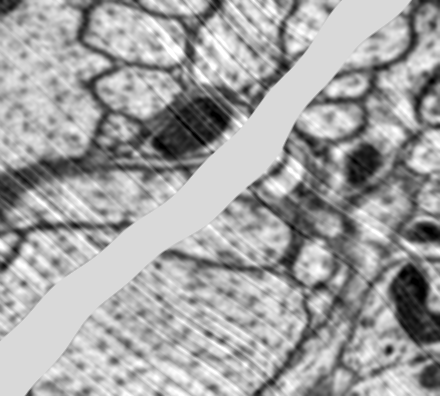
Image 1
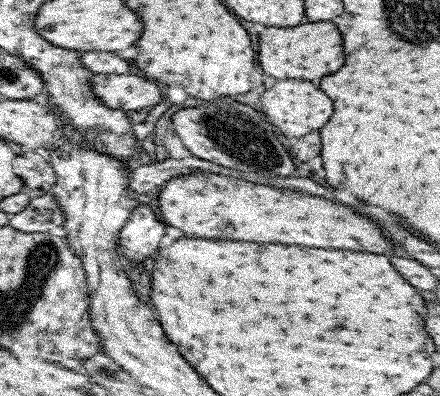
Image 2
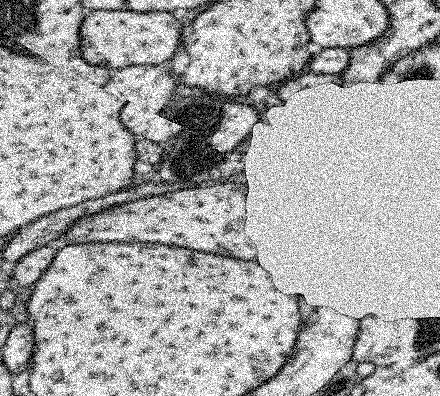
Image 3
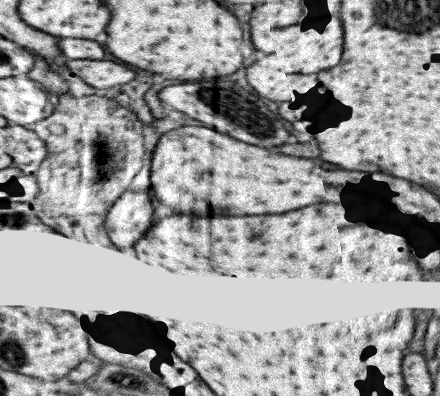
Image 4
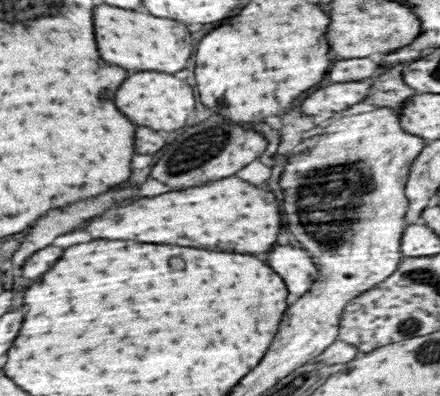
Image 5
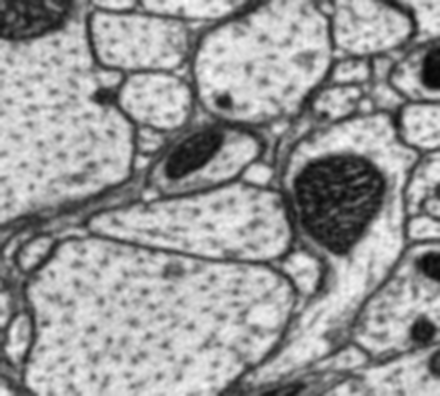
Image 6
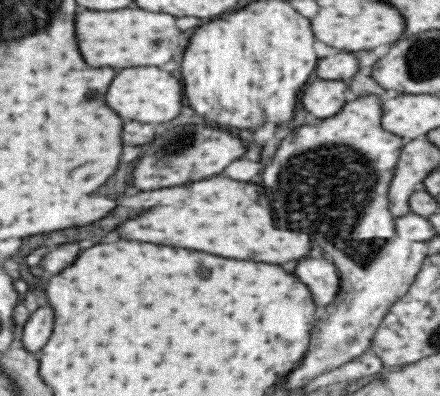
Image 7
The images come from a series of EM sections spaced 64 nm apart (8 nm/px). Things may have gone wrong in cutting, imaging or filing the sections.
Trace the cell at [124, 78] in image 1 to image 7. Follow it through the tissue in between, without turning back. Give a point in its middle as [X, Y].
[145, 94]

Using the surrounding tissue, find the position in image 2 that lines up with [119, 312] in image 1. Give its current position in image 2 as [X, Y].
[335, 302]

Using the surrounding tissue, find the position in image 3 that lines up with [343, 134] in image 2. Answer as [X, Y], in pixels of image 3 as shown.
[106, 144]

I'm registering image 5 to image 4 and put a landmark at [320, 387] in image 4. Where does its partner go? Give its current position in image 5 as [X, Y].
[107, 362]

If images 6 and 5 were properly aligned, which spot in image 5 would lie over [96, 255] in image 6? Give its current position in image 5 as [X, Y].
[106, 255]

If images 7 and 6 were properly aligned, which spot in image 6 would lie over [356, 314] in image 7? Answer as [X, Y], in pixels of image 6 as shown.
[338, 308]

